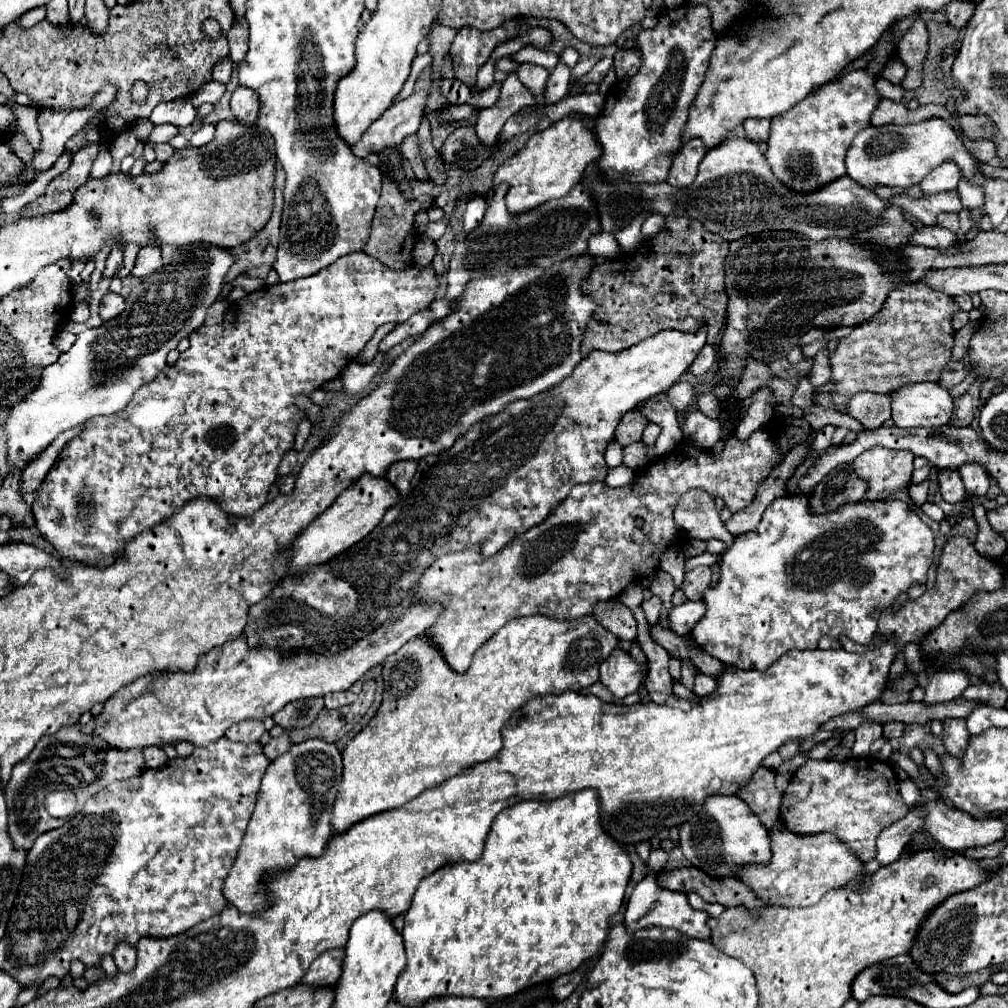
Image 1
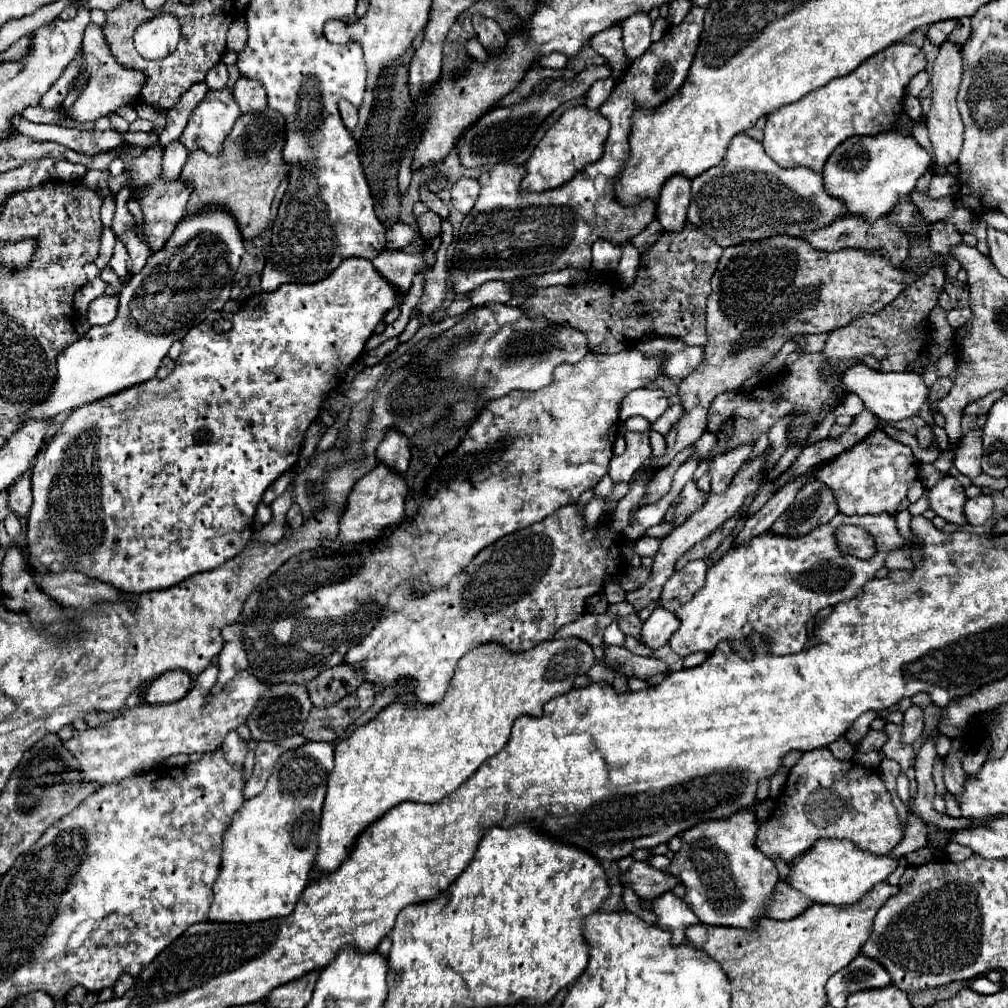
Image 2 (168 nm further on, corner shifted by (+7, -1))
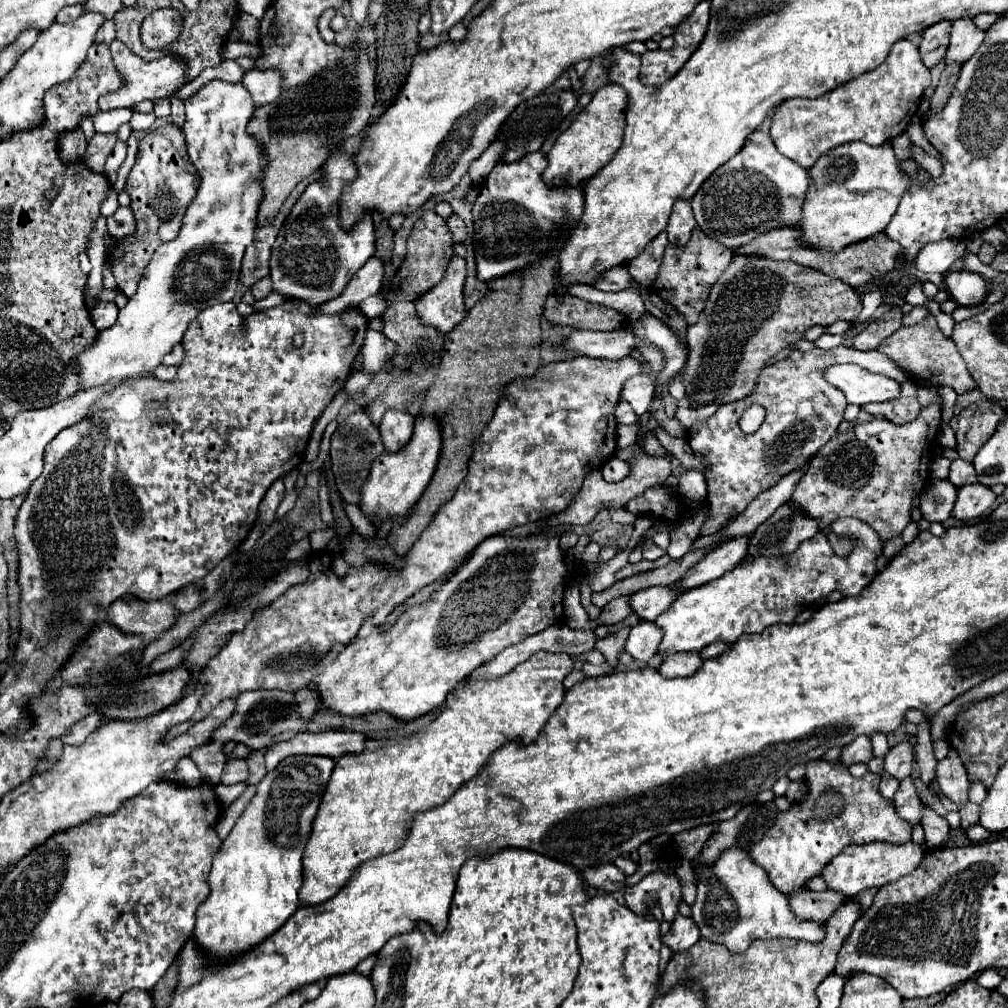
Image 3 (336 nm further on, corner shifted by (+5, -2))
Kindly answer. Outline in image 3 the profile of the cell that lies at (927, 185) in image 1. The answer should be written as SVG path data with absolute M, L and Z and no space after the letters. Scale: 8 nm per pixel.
M972 19L954 21L952 33L950 33L950 45L948 45L944 63L946 65L952 65L952 63L962 65L962 63L966 63L976 53L982 39L984 39L984 31L974 27Z

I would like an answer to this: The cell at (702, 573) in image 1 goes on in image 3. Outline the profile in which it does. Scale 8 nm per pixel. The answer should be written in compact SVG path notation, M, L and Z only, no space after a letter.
M672 585L664 587L648 587L632 595L632 609L638 613L644 621L656 621L658 615L668 611L674 601L680 597L680 593Z

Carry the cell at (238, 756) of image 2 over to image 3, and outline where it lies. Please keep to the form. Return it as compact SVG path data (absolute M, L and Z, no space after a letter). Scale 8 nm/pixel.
M228 759L222 773L222 783L232 785L248 779L248 763L246 759Z

